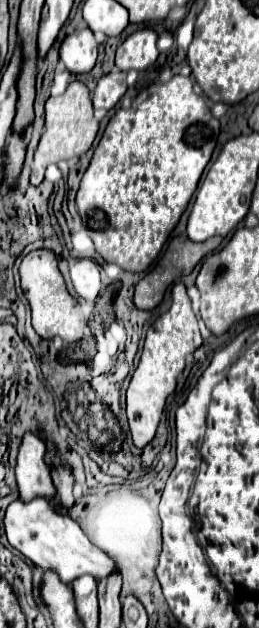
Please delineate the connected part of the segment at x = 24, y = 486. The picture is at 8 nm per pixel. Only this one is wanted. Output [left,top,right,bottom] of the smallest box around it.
[16,431,56,503]

